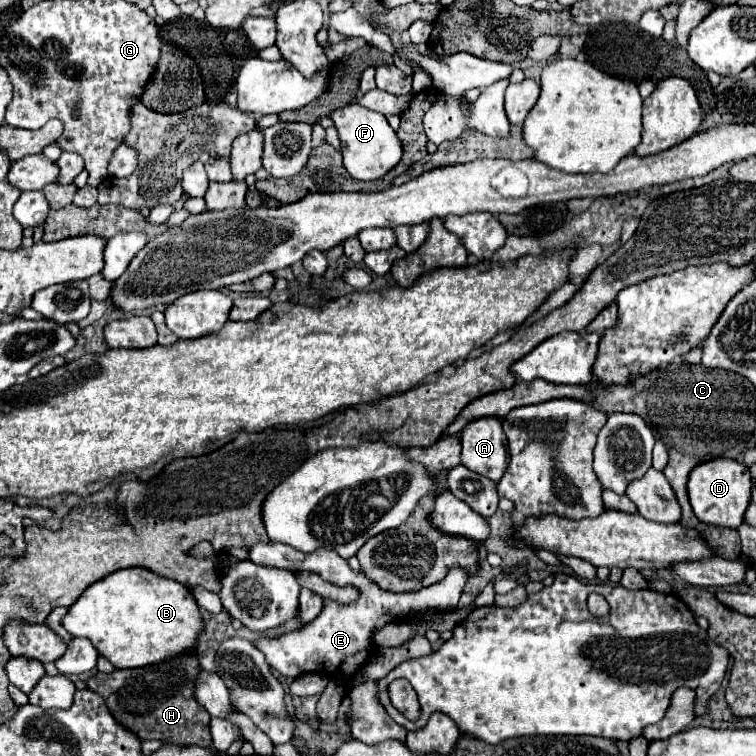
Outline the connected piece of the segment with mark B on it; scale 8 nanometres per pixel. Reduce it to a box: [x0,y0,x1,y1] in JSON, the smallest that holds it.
[61,570,203,668]

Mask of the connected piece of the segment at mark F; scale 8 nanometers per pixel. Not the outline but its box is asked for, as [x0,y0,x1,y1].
[331,104,403,180]

